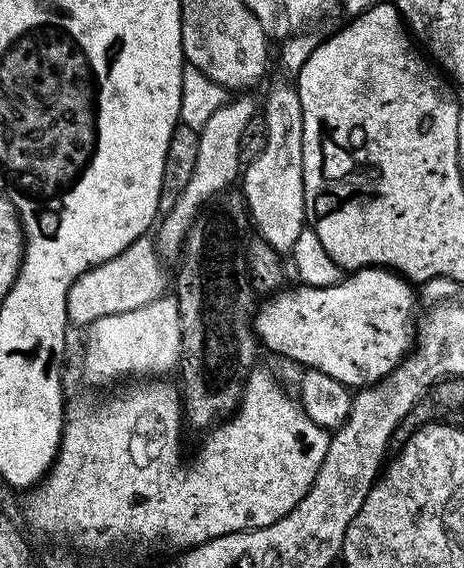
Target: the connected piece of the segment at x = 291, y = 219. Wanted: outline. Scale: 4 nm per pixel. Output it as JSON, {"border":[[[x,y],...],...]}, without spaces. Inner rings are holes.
{"border":[[[272,84],[266,100],[260,103],[260,114],[264,117],[264,125],[268,125],[268,141],[264,144],[264,153],[260,153],[256,161],[245,164],[240,175],[240,190],[246,199],[253,230],[261,239],[268,241],[272,249],[279,253],[290,253],[296,245],[296,237],[300,237],[308,223],[304,205],[304,109],[300,109],[300,97],[295,84]]]}

